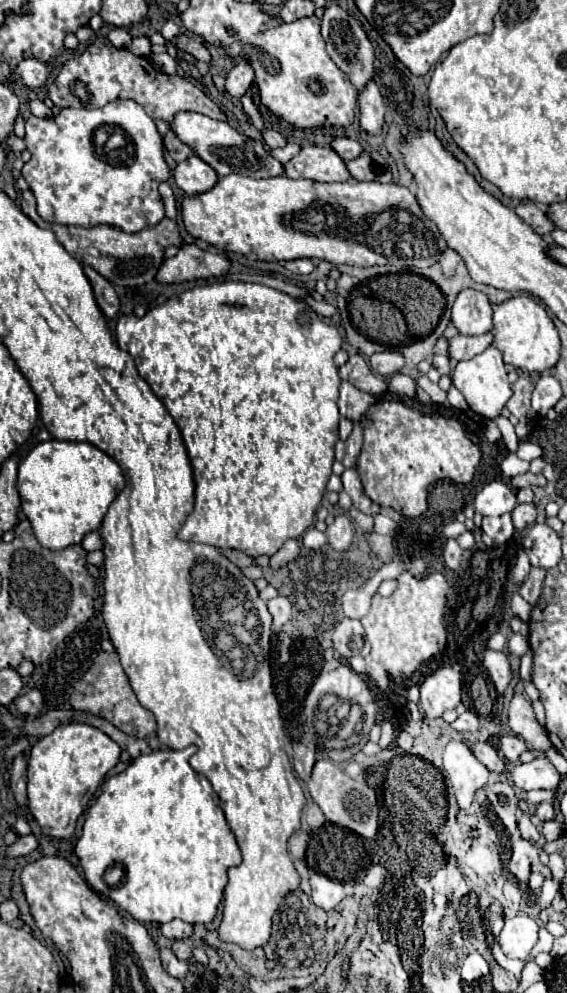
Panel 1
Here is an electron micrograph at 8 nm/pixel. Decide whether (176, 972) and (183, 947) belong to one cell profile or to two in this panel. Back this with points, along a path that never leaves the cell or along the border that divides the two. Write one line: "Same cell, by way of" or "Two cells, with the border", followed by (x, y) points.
Two cells, with the border (171, 947), (171, 950), (173, 950), (175, 956), (177, 956), (179, 960), (188, 961), (190, 963)

